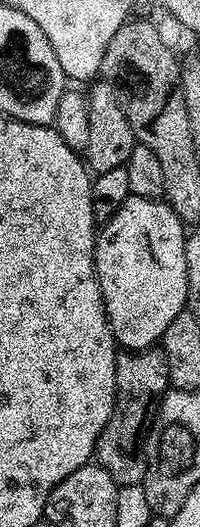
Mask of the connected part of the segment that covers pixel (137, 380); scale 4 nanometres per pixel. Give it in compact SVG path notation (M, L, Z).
M121 349L116 356L116 403L106 428L96 441L95 465L106 468L117 486L141 485L146 476L148 433L170 389L168 361L163 349Z

